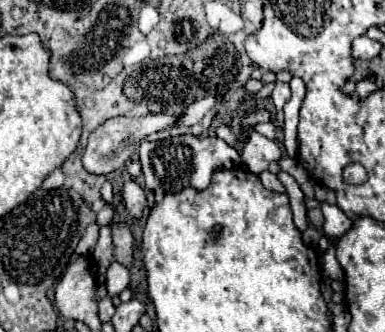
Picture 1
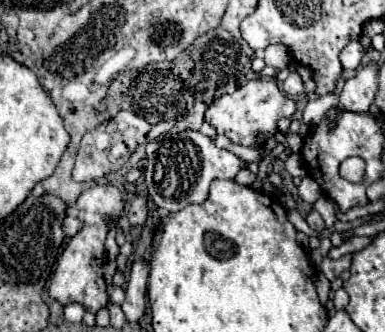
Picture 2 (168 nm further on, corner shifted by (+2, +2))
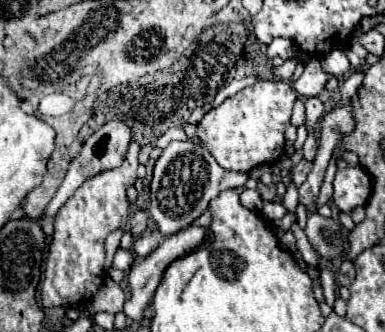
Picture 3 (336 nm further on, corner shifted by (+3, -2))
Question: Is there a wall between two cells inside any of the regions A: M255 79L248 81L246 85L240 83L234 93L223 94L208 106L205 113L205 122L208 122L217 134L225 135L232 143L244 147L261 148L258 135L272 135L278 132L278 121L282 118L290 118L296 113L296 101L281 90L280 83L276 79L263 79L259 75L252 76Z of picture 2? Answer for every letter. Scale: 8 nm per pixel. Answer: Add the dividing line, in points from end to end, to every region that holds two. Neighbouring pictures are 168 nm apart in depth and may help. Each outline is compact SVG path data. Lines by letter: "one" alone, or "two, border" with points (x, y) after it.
A: one

